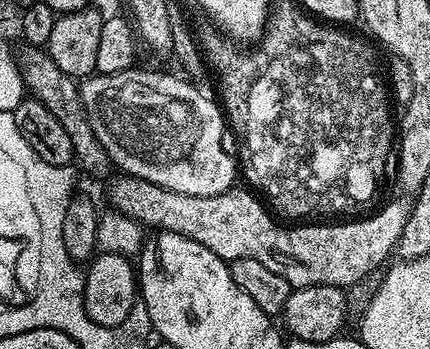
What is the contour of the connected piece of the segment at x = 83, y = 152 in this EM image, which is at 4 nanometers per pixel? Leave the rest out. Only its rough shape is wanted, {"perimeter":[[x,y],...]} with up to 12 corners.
{"perimeter":[[46,51],[21,57],[26,92],[45,103],[91,177],[113,166],[89,123],[80,82]]}

